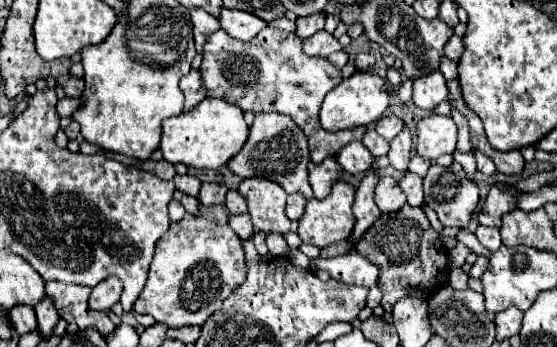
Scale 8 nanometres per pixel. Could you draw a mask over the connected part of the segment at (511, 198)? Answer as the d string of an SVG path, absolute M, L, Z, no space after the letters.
M491 187L491 191L487 195L487 201L485 201L481 213L477 215L479 225L499 229L501 217L515 209L515 195L517 195L515 191L501 191L497 187Z

